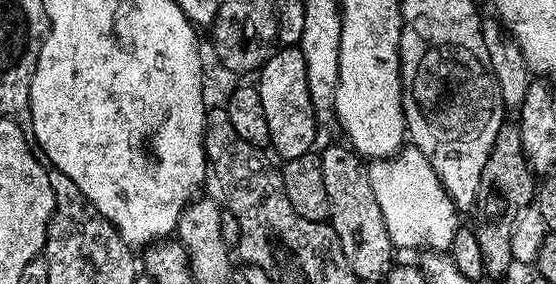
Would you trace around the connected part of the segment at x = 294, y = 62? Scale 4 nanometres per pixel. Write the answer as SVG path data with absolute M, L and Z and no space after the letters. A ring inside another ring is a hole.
M280 46L263 64L258 72L257 86L261 93L261 106L265 109L265 117L269 121L270 150L275 150L280 155L280 160L286 161L293 157L312 154L315 143L315 123L317 124L317 112L311 104L309 93L309 81L307 80L307 61L302 50L298 46Z

